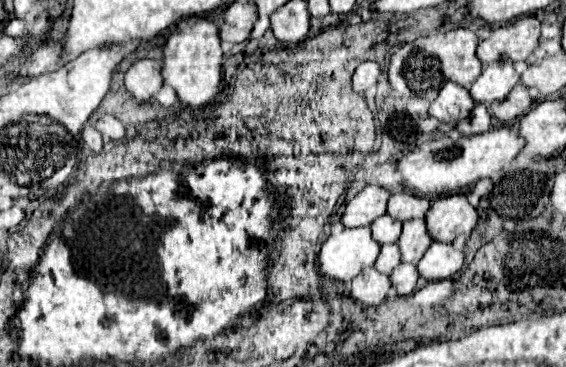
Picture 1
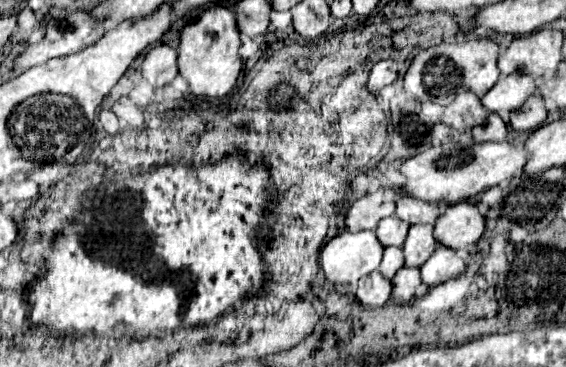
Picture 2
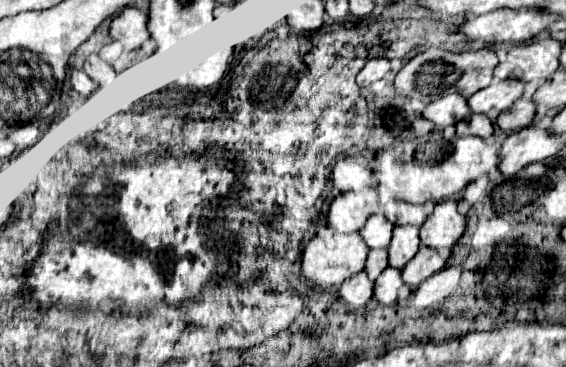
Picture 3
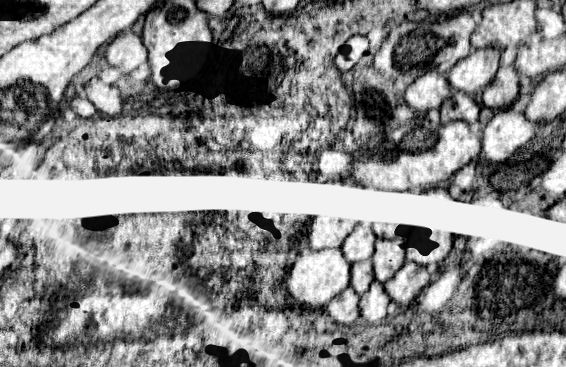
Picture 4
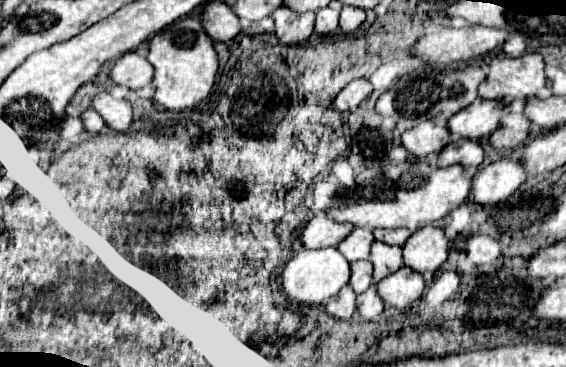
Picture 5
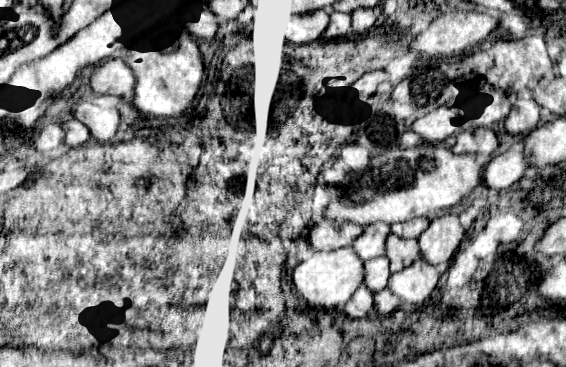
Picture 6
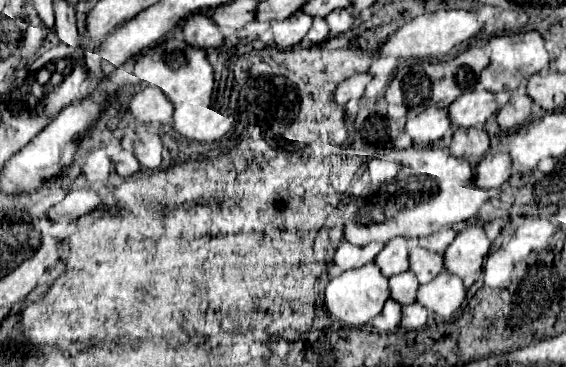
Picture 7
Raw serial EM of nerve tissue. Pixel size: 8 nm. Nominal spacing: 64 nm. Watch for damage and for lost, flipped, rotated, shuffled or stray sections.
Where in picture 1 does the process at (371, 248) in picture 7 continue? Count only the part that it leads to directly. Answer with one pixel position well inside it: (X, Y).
(370, 204)

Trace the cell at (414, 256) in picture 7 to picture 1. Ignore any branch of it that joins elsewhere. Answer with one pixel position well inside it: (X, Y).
(414, 240)

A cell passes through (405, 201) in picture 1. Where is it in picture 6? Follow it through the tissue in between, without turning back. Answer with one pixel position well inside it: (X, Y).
(413, 230)

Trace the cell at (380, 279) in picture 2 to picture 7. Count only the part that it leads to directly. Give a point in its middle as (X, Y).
(390, 320)

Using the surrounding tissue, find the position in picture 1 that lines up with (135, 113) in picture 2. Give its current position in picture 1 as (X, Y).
(119, 129)

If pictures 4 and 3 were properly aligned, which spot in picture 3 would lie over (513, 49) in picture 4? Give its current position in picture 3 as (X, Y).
(533, 86)

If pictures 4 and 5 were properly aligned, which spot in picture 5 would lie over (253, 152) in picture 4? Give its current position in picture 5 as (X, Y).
(252, 180)

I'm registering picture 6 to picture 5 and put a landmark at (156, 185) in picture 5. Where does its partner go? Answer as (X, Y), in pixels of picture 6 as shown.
(152, 189)

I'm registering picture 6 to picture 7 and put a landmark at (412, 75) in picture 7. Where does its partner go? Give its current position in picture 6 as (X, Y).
(422, 76)

